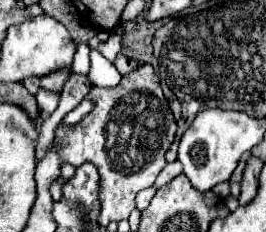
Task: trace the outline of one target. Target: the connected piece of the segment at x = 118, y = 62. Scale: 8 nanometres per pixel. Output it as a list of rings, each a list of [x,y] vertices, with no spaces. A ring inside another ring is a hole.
[[[119,53],[119,55],[115,57],[115,67],[119,69],[119,73],[121,73],[121,75],[127,75],[127,73],[129,73],[129,71],[133,71],[137,65],[139,65],[139,61],[129,59],[129,57],[125,57],[123,53]]]

